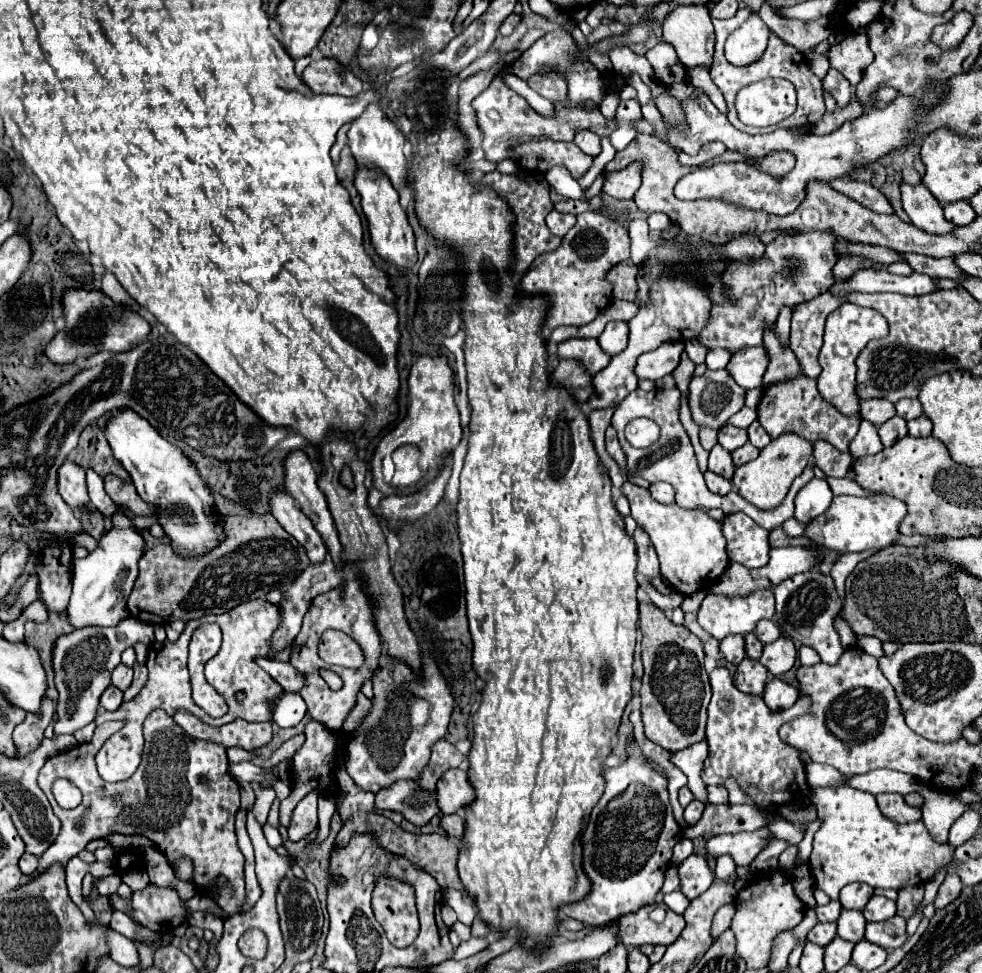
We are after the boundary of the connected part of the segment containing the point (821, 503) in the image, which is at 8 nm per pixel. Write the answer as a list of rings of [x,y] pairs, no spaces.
[[[812,479],[808,485],[804,485],[796,495],[796,511],[794,519],[798,523],[810,523],[814,517],[822,515],[830,501],[832,501],[832,489],[828,485],[828,479]]]

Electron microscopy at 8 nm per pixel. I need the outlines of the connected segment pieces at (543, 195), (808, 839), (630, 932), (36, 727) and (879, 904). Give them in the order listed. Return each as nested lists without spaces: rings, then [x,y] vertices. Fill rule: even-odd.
[[[490,171],[486,173],[478,183],[474,183],[476,189],[484,189],[484,187],[492,187],[498,197],[502,197],[512,215],[516,217],[516,223],[512,225],[512,231],[514,231],[514,263],[512,263],[512,273],[526,273],[532,265],[532,261],[540,255],[540,253],[548,253],[548,251],[556,251],[560,247],[560,237],[554,237],[544,219],[546,215],[554,209],[553,203],[550,199],[550,186],[544,186],[543,184],[533,181],[532,183],[522,183],[516,175],[504,175],[504,173],[498,173],[498,171]]]
[[[818,818],[808,826],[808,829],[804,835],[804,839],[802,839],[802,841],[800,841],[800,845],[798,845],[798,859],[800,859],[800,861],[808,861],[808,857],[810,857],[810,851],[812,851],[814,834],[819,828],[820,820]]]
[[[644,907],[638,913],[624,915],[616,921],[618,927],[618,941],[622,945],[670,945],[674,943],[682,929],[684,929],[684,917],[666,909],[666,919],[662,923],[652,923],[648,919],[648,911],[652,907]]]
[[[44,697],[40,713],[26,713],[26,719],[22,721],[22,725],[16,725],[12,739],[18,751],[18,759],[26,757],[28,753],[36,751],[44,739],[44,729],[48,727],[48,723],[52,721],[54,715],[54,701],[50,697]]]
[[[874,895],[868,905],[864,907],[864,917],[866,921],[886,921],[890,919],[892,915],[896,915],[896,903],[886,899],[886,897],[880,897],[880,895]]]

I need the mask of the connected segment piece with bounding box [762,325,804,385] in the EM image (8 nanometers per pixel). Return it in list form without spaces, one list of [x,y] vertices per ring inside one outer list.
[[[768,325],[768,329],[764,329],[764,349],[770,357],[770,363],[762,385],[776,385],[780,381],[790,381],[804,375],[800,373],[800,363],[796,361],[796,355],[792,355],[792,349],[788,345],[782,345],[778,339],[774,325]]]

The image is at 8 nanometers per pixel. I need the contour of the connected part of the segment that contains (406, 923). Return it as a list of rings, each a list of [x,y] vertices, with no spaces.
[[[378,879],[372,911],[394,947],[408,947],[418,937],[418,913],[414,889],[394,879]]]

